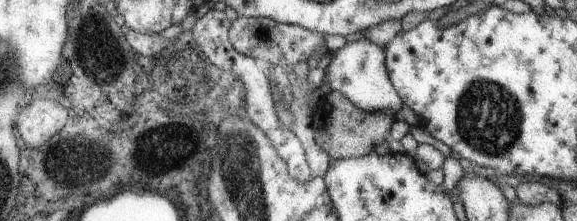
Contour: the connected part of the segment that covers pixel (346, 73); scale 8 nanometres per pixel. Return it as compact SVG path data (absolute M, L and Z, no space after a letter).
M361 39L347 43L342 49L332 53L335 55L325 69L331 91L342 93L366 112L386 112L396 116L403 109L404 101L389 79L388 65L384 65L384 51L372 40Z

